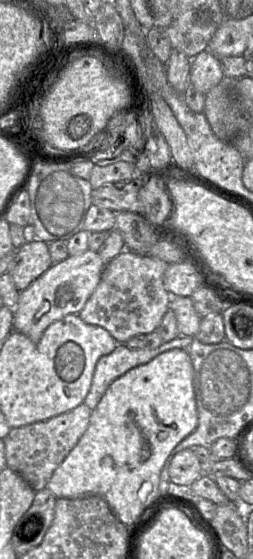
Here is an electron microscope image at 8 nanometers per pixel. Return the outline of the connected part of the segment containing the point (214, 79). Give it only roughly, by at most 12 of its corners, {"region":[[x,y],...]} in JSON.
{"region":[[208,49],[191,60],[189,83],[203,94],[223,77]]}

